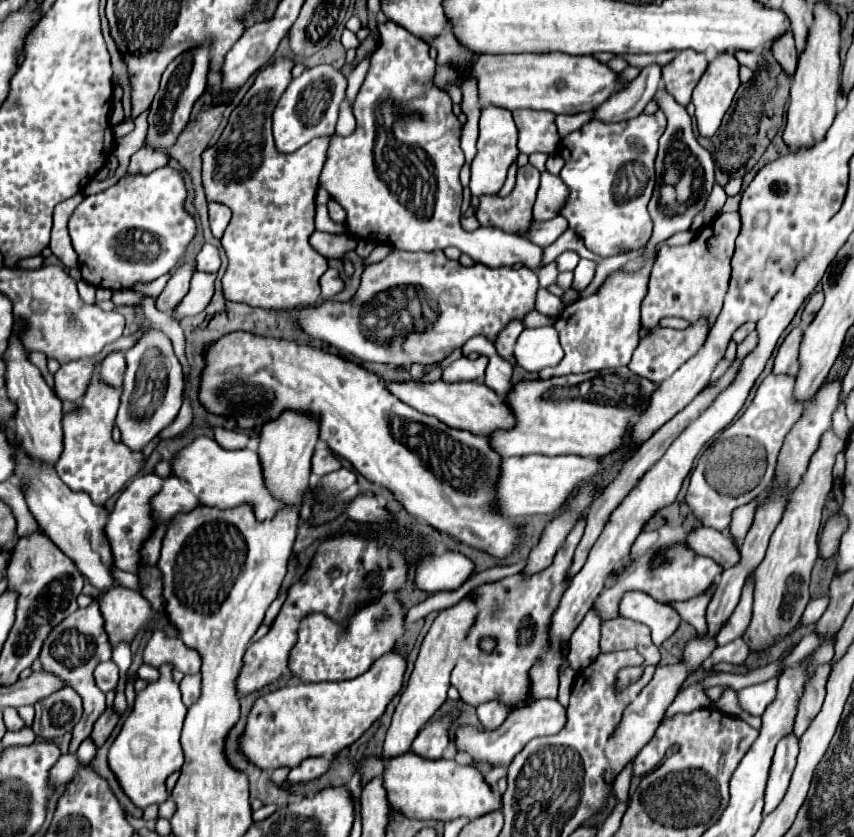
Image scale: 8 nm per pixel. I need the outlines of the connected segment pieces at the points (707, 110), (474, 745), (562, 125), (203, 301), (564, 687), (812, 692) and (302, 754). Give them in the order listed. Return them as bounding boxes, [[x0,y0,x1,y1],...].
[[692,53,740,137],[454,699,566,767],[556,113,592,137],[174,271,216,321],[558,669,576,707],[794,665,830,737],[238,653,406,771]]

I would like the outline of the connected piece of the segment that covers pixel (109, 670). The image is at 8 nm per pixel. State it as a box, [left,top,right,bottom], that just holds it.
[94,661,118,693]

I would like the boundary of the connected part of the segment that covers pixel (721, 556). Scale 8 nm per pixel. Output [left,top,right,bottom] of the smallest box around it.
[686,527,740,569]

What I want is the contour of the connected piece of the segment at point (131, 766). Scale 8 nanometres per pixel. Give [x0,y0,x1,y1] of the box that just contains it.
[108,665,188,809]

